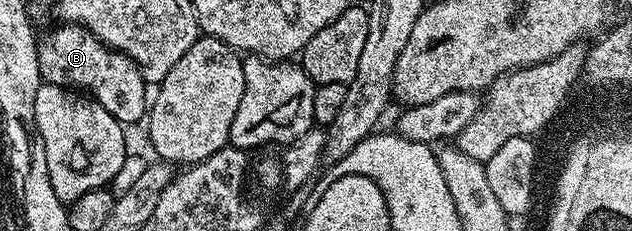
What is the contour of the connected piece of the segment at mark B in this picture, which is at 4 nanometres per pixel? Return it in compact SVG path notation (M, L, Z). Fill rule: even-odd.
M76 23L57 25L49 35L49 44L38 46L39 73L42 80L60 87L77 88L88 93L93 100L111 117L115 117L125 127L125 154L134 155L149 161L154 158L153 146L148 130L137 122L147 115L147 84L141 75L141 69L128 59L122 51L115 51L106 43L98 41L85 27ZM133 123L133 124L129 124Z

